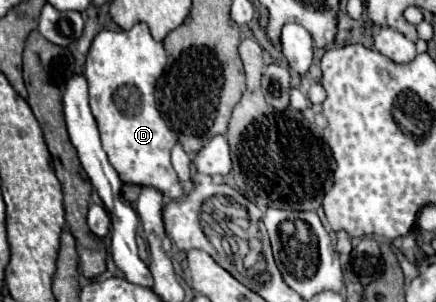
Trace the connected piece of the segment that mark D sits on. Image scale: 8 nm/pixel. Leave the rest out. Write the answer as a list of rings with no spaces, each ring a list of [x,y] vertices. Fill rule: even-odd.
[[[138,23],[130,31],[100,31],[94,37],[92,47],[86,55],[84,77],[88,81],[90,107],[92,107],[92,115],[100,129],[102,147],[108,153],[110,165],[118,171],[120,179],[124,183],[132,183],[132,185],[154,187],[162,195],[166,195],[170,199],[178,199],[184,195],[184,189],[182,189],[182,183],[180,183],[172,163],[170,163],[170,151],[172,151],[174,143],[178,141],[178,137],[162,119],[162,115],[156,107],[156,97],[154,97],[156,81],[164,73],[166,61],[168,61],[168,55],[164,51],[162,43],[152,39],[148,25]]]

